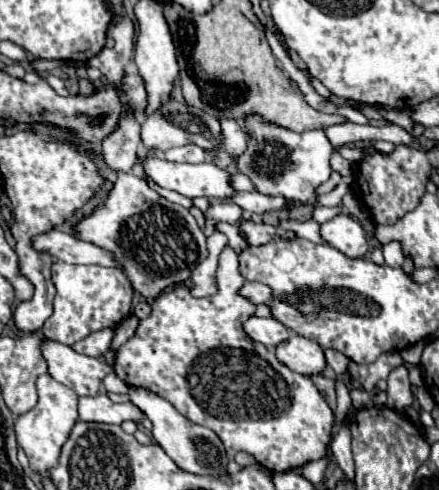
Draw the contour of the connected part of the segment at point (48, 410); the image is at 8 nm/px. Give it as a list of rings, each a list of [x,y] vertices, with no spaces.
[[[42,374],[36,380],[38,388],[38,404],[28,410],[26,414],[20,414],[16,418],[16,436],[18,444],[26,452],[30,460],[30,468],[38,474],[48,474],[52,468],[56,468],[60,458],[60,448],[64,446],[64,440],[68,440],[68,432],[78,420],[78,396],[68,386],[56,382],[50,374]]]

